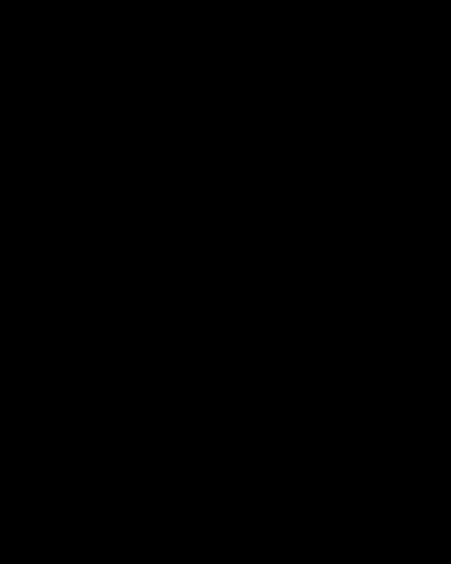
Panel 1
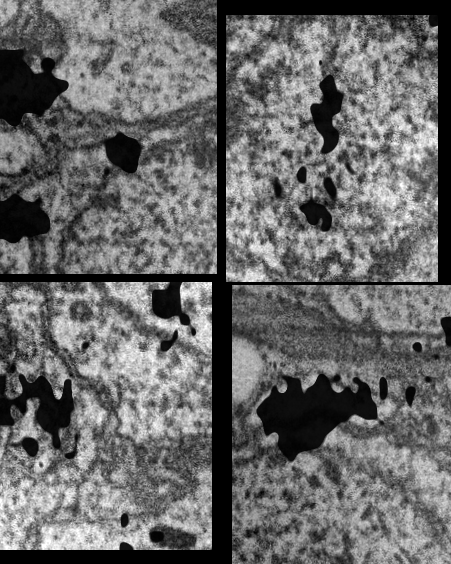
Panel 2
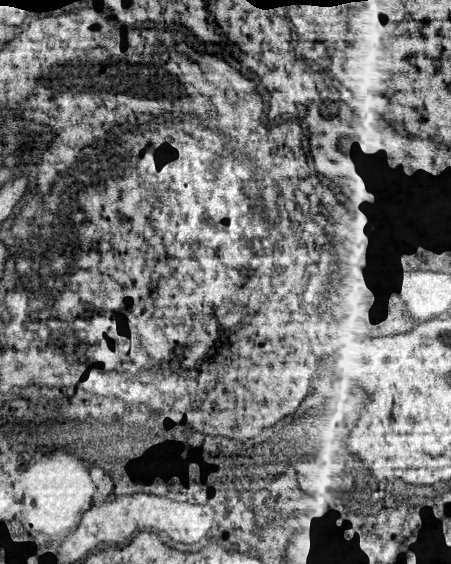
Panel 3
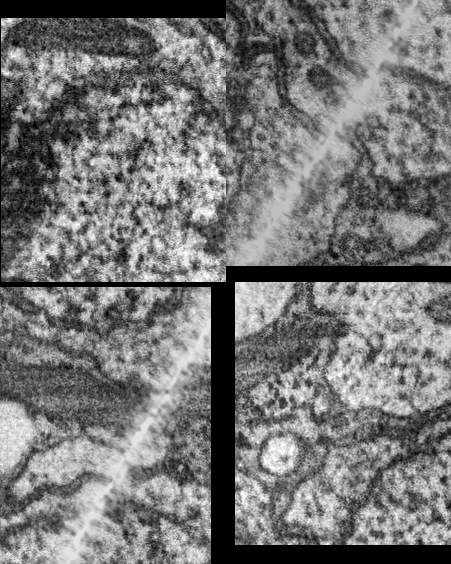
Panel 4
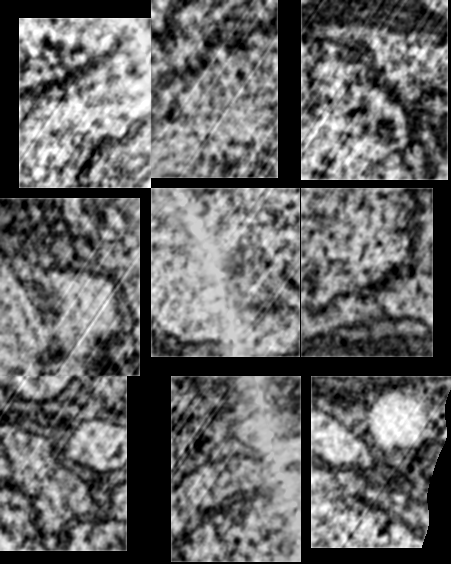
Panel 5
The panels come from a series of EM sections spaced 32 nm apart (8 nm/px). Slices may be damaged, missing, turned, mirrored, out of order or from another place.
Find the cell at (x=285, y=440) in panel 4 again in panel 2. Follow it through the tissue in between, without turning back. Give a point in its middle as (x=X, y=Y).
(x=10, y=152)

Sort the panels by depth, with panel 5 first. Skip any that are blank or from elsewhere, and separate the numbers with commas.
5, 2, 4, 3

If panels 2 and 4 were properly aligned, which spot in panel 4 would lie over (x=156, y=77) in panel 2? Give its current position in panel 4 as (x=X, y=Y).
(x=424, y=370)

